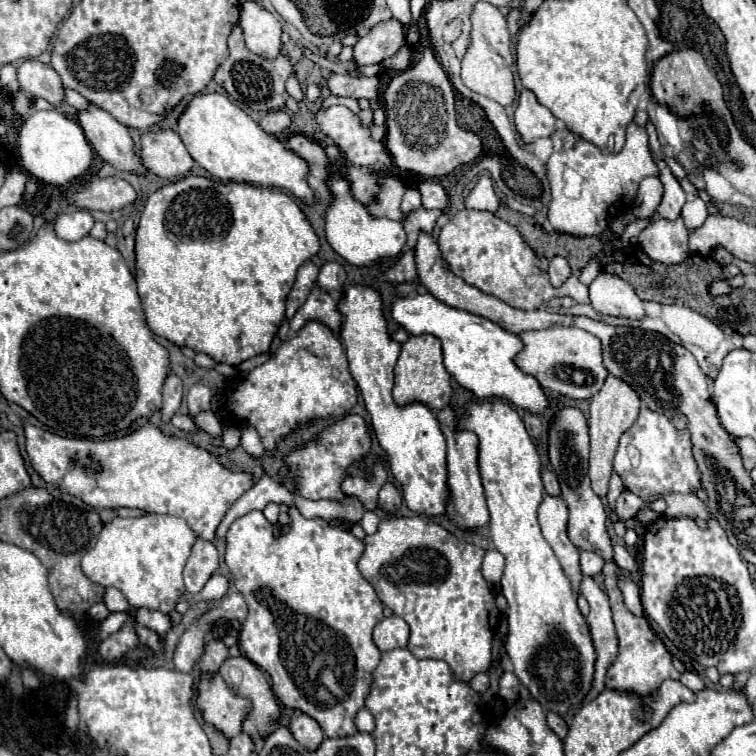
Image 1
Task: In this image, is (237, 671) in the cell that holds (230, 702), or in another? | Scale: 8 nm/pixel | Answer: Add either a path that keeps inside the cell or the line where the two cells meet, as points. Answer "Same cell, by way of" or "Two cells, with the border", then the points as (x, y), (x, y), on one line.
Two cells, with the border (219, 672), (224, 681), (232, 687), (233, 692), (252, 700), (253, 707), (244, 721), (243, 732)

